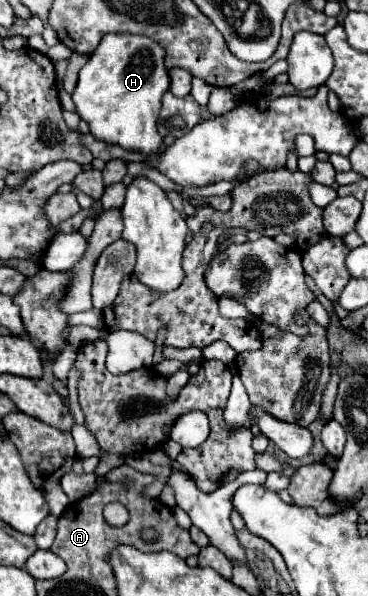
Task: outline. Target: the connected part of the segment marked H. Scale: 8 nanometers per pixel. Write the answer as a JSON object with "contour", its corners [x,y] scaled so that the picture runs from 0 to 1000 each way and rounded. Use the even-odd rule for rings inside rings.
{"contour":[[[288,55],[261,79],[261,86],[245,92],[239,106],[217,116],[217,133],[201,149],[201,173],[212,183],[212,193],[239,203],[245,220],[261,233],[277,233],[288,240],[315,240],[348,253],[375,253],[402,260],[397,273],[418,277],[435,263],[429,247],[440,240],[440,230],[424,220],[424,200],[435,186],[435,166],[462,149],[462,126],[446,109],[446,82],[440,76],[424,76],[418,65],[402,65],[391,59],[353,59],[353,55]]]}

